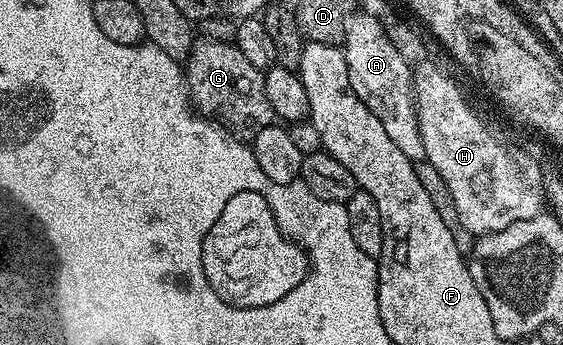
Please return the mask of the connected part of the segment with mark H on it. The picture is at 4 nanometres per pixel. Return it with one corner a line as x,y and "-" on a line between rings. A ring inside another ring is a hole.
424,62
419,64
414,71
414,94
416,96
416,116
418,117
418,129
422,133
424,145
424,159
446,181
450,189
450,197
454,197
455,207
460,207
460,215
463,215
462,223
468,224
473,231
488,231
492,228
504,227
512,219
520,219
520,216
532,215
536,211
537,196
532,194
528,187
524,186
523,180
516,174
515,167
508,162
508,156
504,155
500,148
496,147
488,135
484,135
476,119
472,118
457,95
456,88
448,79
433,70
433,67

